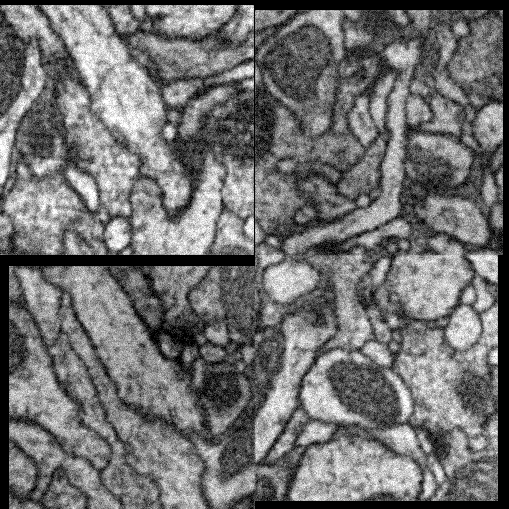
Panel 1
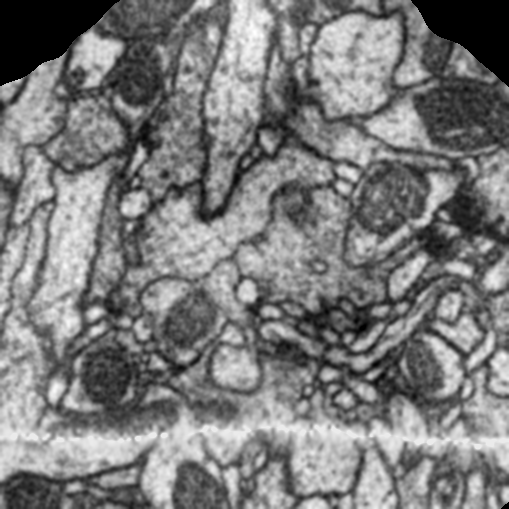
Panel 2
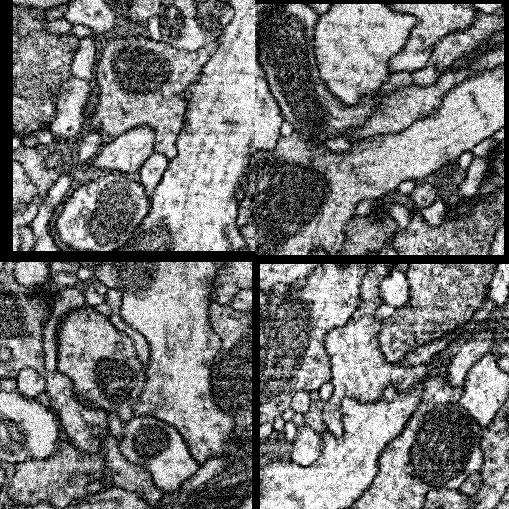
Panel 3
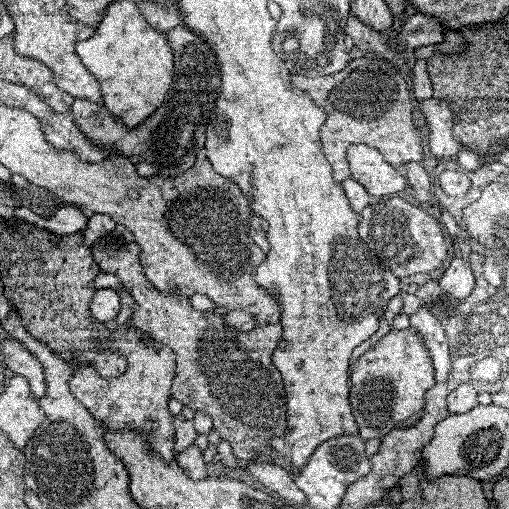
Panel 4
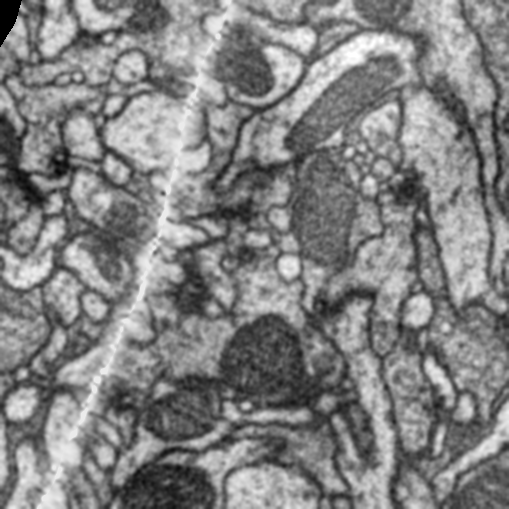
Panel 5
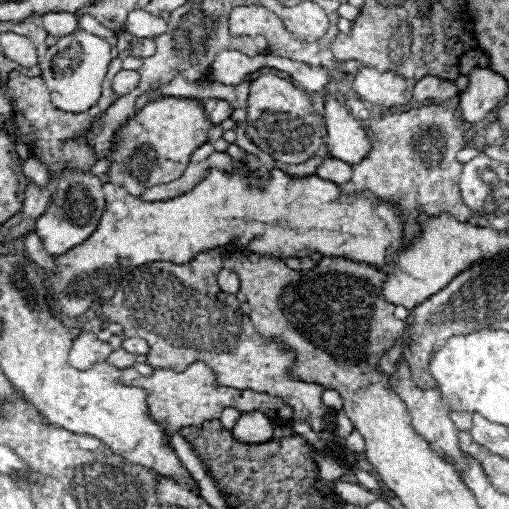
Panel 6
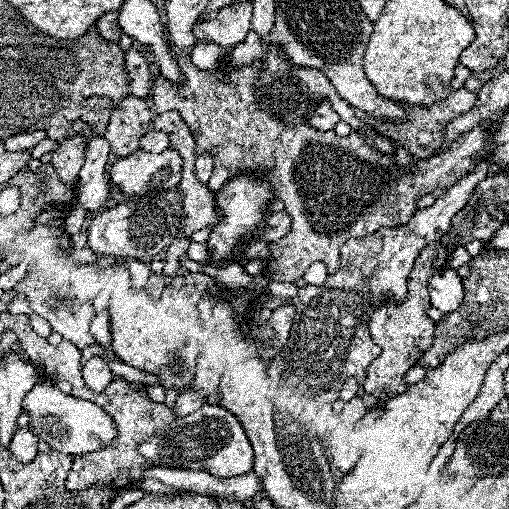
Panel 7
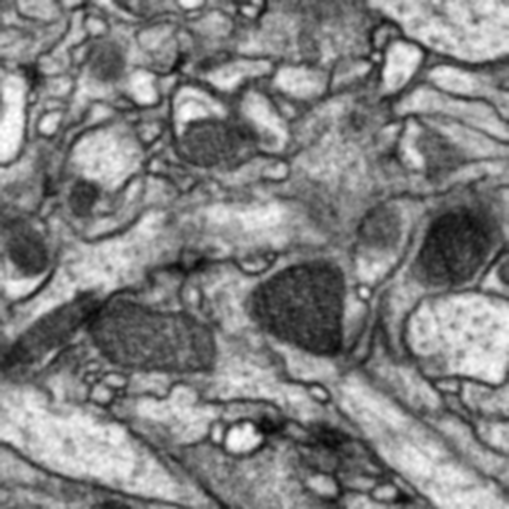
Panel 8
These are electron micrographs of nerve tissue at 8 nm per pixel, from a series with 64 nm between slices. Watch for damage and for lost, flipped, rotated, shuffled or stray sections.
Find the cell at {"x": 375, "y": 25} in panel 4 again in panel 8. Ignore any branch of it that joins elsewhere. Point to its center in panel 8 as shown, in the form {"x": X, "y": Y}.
{"x": 456, "y": 81}

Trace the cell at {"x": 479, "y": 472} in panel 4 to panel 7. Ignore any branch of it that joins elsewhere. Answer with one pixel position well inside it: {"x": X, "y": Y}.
{"x": 70, "y": 425}

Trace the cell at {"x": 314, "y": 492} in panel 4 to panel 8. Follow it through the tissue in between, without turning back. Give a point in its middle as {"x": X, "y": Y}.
{"x": 25, "y": 254}

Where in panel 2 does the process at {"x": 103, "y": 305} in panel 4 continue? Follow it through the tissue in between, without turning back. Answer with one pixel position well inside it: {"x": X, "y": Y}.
{"x": 133, "y": 203}

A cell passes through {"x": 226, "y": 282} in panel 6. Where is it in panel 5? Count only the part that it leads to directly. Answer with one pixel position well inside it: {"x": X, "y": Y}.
{"x": 254, "y": 238}

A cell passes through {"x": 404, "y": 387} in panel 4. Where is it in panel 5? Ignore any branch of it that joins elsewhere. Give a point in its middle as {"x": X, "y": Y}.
{"x": 153, "y": 129}

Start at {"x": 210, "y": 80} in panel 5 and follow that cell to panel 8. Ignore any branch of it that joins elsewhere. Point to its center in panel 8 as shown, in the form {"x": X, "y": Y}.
{"x": 253, "y": 221}

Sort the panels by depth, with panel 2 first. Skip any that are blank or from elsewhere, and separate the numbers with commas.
2, 1, 5, 7, 8, 6, 3, 4

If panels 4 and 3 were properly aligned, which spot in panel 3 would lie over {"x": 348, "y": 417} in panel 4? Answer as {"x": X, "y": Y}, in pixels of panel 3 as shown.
{"x": 146, "y": 402}

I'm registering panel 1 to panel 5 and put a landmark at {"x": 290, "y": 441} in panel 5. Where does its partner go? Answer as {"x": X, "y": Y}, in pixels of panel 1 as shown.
{"x": 192, "y": 64}

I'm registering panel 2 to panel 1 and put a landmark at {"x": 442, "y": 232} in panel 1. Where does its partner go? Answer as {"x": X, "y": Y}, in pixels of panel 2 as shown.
{"x": 386, "y": 422}

